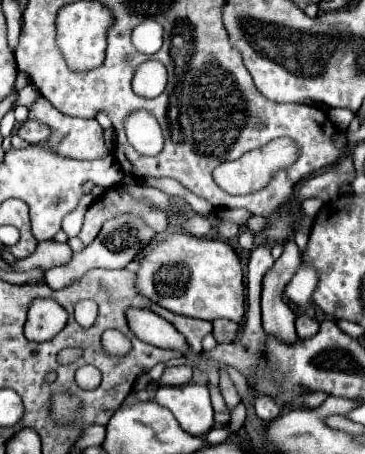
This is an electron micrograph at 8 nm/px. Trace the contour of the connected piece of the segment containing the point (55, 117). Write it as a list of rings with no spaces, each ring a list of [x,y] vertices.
[[[38,96],[38,100],[30,106],[28,118],[40,120],[52,128],[48,144],[62,156],[92,160],[108,154],[102,126],[96,120],[66,116],[58,112],[44,96]]]

